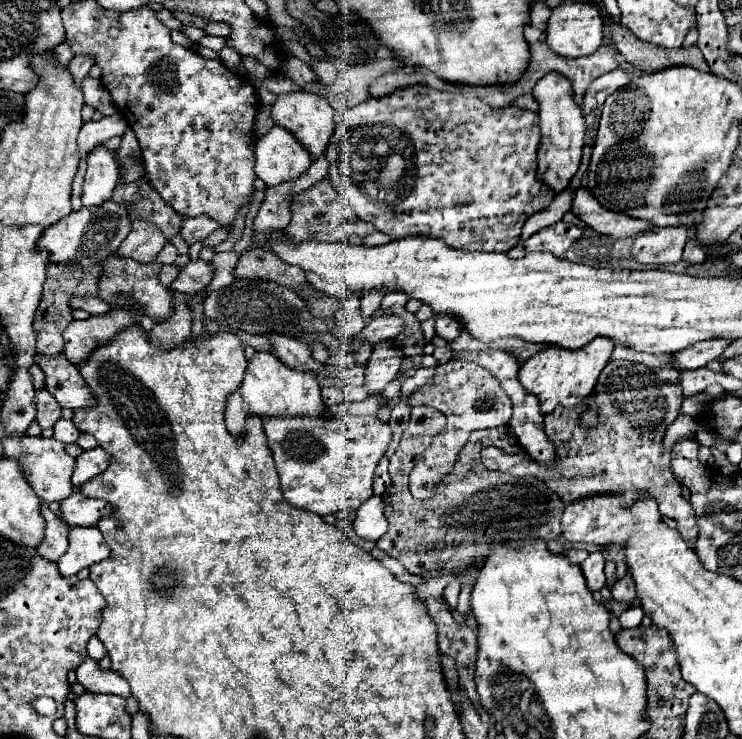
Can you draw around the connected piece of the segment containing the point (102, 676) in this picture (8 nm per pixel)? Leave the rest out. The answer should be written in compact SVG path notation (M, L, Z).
M86 657L78 669L76 669L76 681L80 685L84 685L88 691L102 691L102 693L114 693L120 695L124 699L130 697L130 687L126 685L126 681L118 675L114 675L114 671L102 671L98 667L96 661L92 661L90 657Z

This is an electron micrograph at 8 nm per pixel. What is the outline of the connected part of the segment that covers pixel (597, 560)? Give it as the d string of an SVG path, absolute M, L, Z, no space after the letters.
M594 551L588 555L588 559L580 565L584 577L586 577L586 583L588 583L588 589L590 591L600 591L604 585L606 585L606 575L604 575L604 557L600 551Z

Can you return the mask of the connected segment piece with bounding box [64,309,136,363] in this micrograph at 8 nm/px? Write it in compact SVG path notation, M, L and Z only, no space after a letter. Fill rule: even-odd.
M116 309L98 317L90 317L86 321L72 321L64 331L64 355L68 357L68 361L78 363L92 349L112 341L112 337L116 337L118 331L124 331L134 323L136 319L132 315L126 315L126 311Z

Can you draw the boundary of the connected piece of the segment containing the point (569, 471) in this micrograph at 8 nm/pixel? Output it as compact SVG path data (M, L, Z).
M610 361L600 373L596 393L586 399L592 401L600 415L600 423L596 427L584 429L578 425L580 411L586 409L586 401L576 405L570 415L564 415L562 405L546 415L546 435L556 445L558 455L554 469L532 461L526 451L504 455L500 449L482 449L482 463L492 471L536 475L556 491L566 505L592 495L618 493L624 495L622 505L632 507L632 503L648 495L658 503L660 515L674 519L684 541L694 547L698 539L696 515L690 501L682 497L680 483L672 475L670 453L662 451L664 431L678 417L682 399L682 387L658 383L652 369L646 369L644 365L626 365L626 361Z

